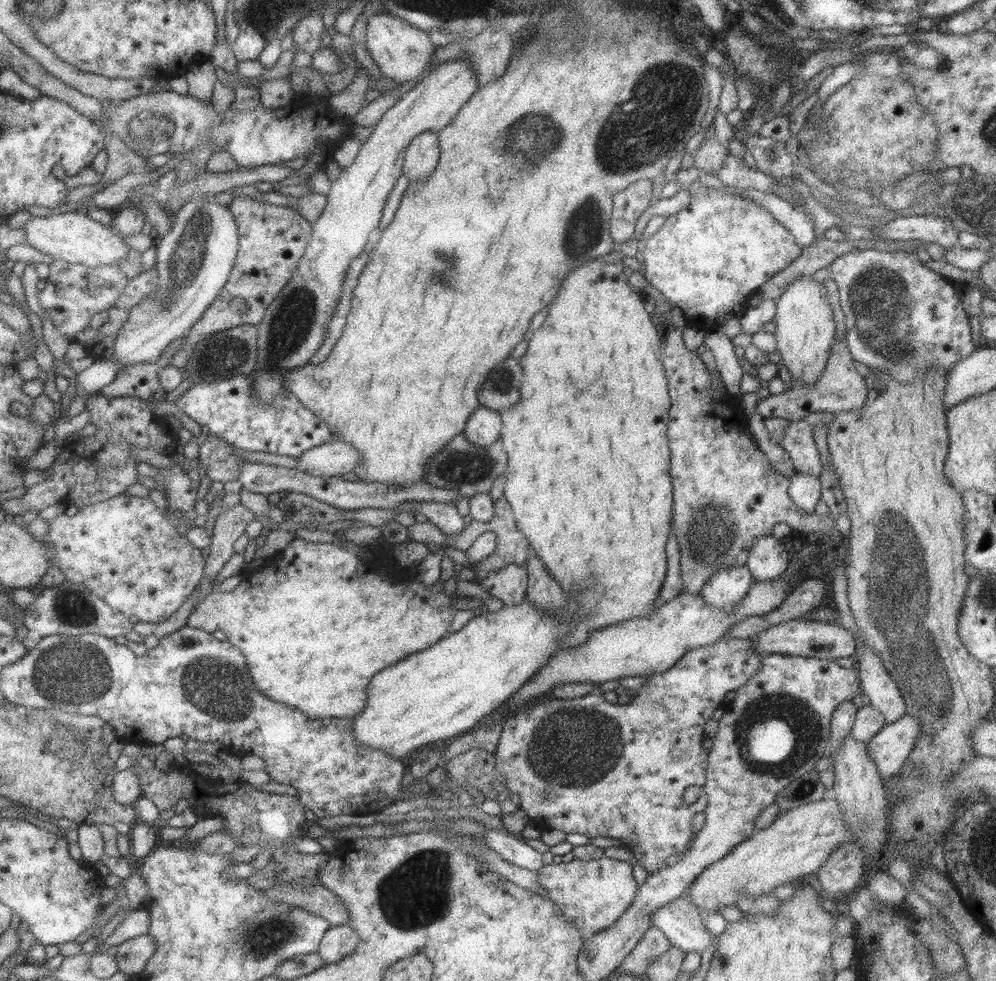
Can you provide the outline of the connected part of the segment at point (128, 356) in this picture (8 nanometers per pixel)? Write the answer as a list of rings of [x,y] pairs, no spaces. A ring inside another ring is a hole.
[[[218,197],[192,199],[173,215],[172,226],[172,230],[156,243],[158,290],[152,296],[145,296],[130,311],[114,343],[113,358],[94,360],[90,367],[78,374],[77,394],[86,391],[92,396],[100,392],[114,380],[117,370],[128,363],[158,360],[172,340],[191,334],[191,326],[224,288],[239,251],[238,227],[230,206],[222,204]]]

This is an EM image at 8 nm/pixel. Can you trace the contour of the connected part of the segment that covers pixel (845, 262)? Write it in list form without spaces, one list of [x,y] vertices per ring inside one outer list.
[[[866,249],[863,254],[846,253],[837,257],[829,267],[845,312],[845,341],[854,360],[868,368],[880,369],[896,380],[906,382],[914,380],[928,367],[950,372],[956,362],[966,358],[976,348],[972,342],[970,316],[962,306],[958,290],[944,276],[924,266],[913,252]]]

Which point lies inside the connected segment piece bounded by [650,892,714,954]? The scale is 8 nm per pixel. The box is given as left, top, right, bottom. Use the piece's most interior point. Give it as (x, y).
(680, 921)

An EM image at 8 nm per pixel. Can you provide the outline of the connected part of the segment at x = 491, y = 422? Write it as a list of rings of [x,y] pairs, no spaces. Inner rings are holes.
[[[478,405],[466,422],[463,434],[466,440],[478,448],[486,448],[501,438],[502,422],[496,410]]]

